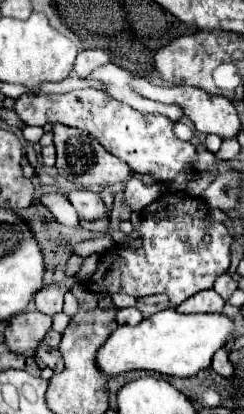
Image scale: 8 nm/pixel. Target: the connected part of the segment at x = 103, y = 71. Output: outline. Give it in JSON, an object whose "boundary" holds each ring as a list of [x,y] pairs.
{"boundary":[[[106,64],[106,66],[98,68],[98,70],[94,70],[90,78],[104,82],[108,86],[108,94],[110,96],[114,96],[116,100],[126,102],[126,104],[136,110],[140,110],[143,114],[148,114],[149,112],[164,114],[170,120],[180,120],[184,116],[184,112],[178,106],[146,100],[146,98],[134,92],[131,87],[133,75],[130,72],[126,72],[126,70],[122,70],[122,68],[118,68],[116,64]]]}

